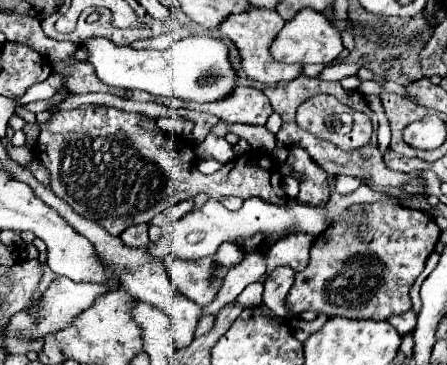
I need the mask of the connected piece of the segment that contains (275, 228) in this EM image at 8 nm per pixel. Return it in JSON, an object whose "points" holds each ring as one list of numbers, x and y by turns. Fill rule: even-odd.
{"points":[[250,196,244,200,240,210,232,212,232,210,226,210,220,200,210,198,200,210,192,210,184,218,174,222,172,226,164,228,158,242,154,242,148,248,148,254,160,262,164,262,170,254,174,254,182,260,198,260,198,258,212,256,218,250,218,246,226,240,240,242,240,240,252,238,256,234,262,234,264,238,274,236,274,238,282,240,282,238,286,238,290,234,298,234,298,232,318,236,320,230,324,230,328,226,326,210,328,210,328,204,310,206,310,204,302,204,300,200,288,200,286,204,276,206,262,198]]}

